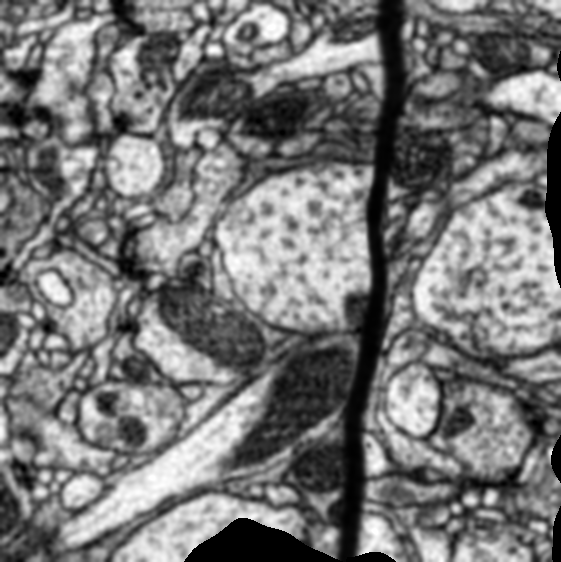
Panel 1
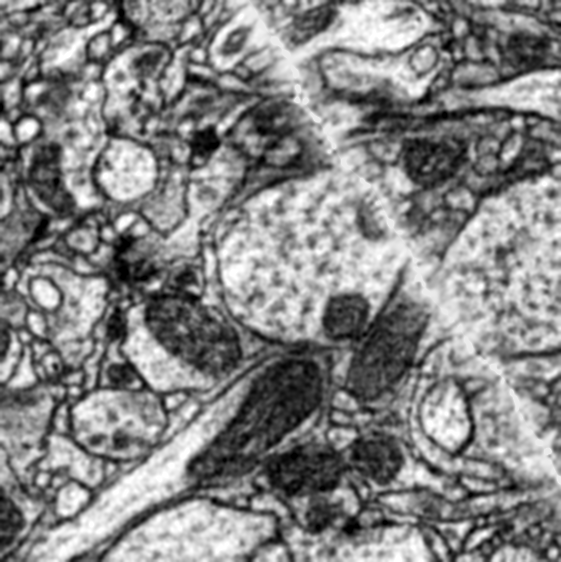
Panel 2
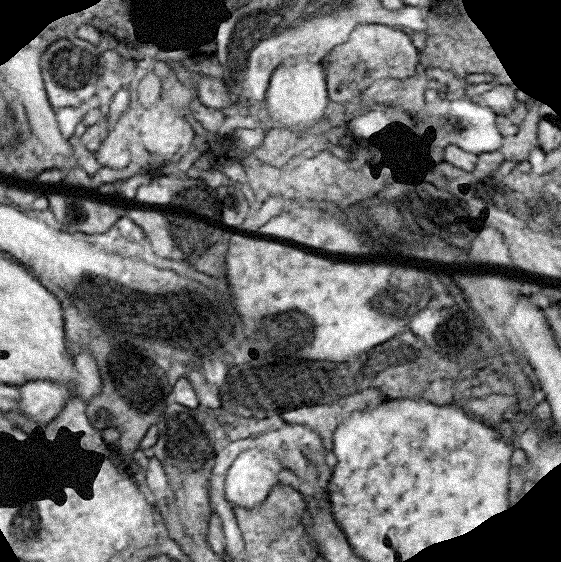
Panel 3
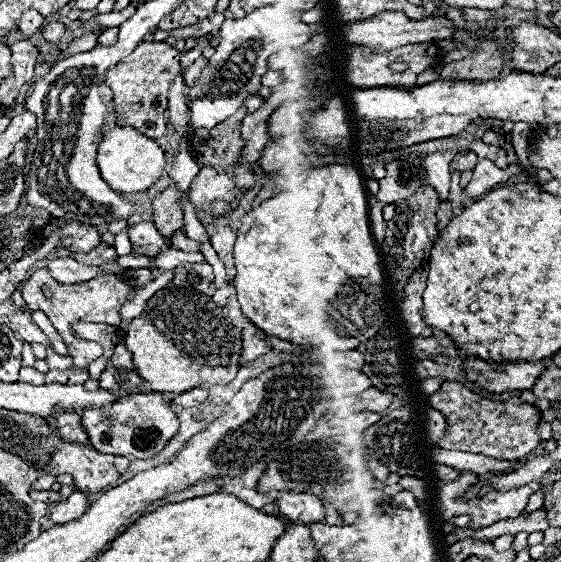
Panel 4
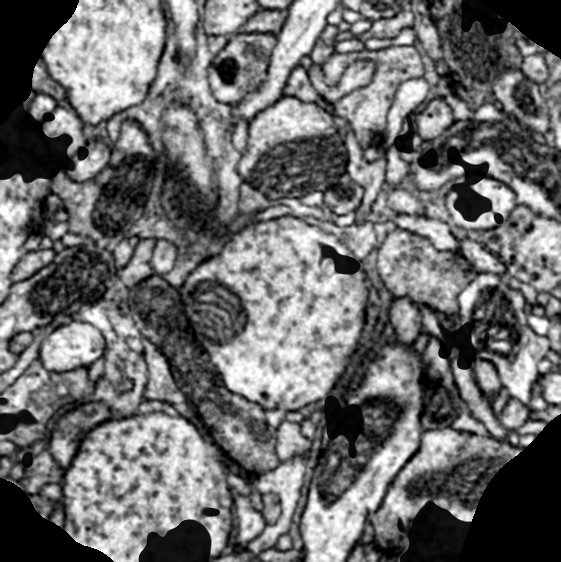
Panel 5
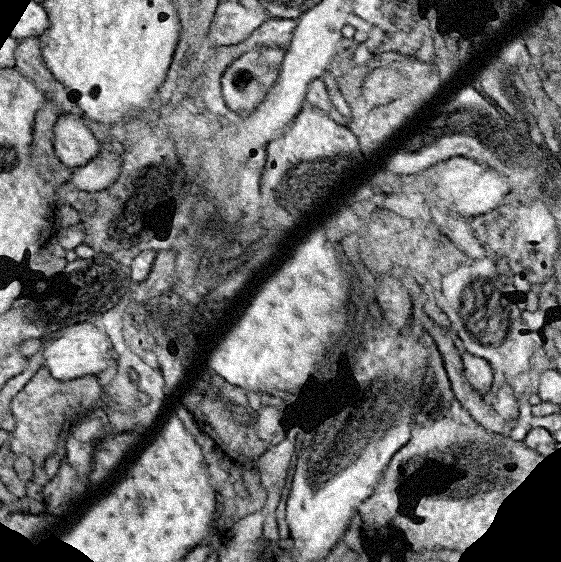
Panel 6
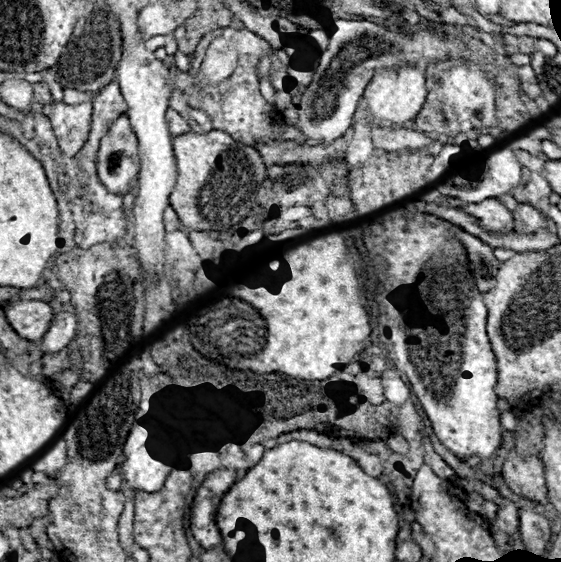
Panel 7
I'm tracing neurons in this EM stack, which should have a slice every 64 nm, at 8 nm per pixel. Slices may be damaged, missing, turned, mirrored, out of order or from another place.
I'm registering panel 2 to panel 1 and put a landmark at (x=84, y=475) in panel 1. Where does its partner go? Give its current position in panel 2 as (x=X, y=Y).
(x=77, y=481)

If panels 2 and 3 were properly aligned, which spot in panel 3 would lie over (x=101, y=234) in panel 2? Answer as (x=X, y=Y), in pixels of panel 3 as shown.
(x=229, y=109)

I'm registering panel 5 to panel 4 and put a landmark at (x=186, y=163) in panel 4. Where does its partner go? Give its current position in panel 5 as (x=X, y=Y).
(x=443, y=246)

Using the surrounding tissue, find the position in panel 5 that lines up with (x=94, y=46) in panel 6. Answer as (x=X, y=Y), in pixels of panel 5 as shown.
(x=89, y=44)

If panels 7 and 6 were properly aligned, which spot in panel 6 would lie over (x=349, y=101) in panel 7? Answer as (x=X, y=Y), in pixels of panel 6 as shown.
(x=430, y=156)

